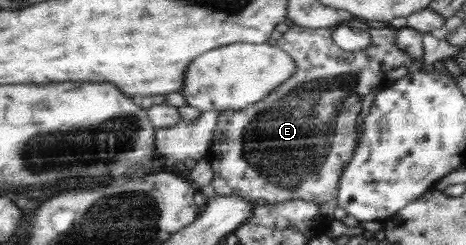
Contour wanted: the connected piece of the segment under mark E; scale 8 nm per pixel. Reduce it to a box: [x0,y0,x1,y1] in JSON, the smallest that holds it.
[206,25,416,205]

